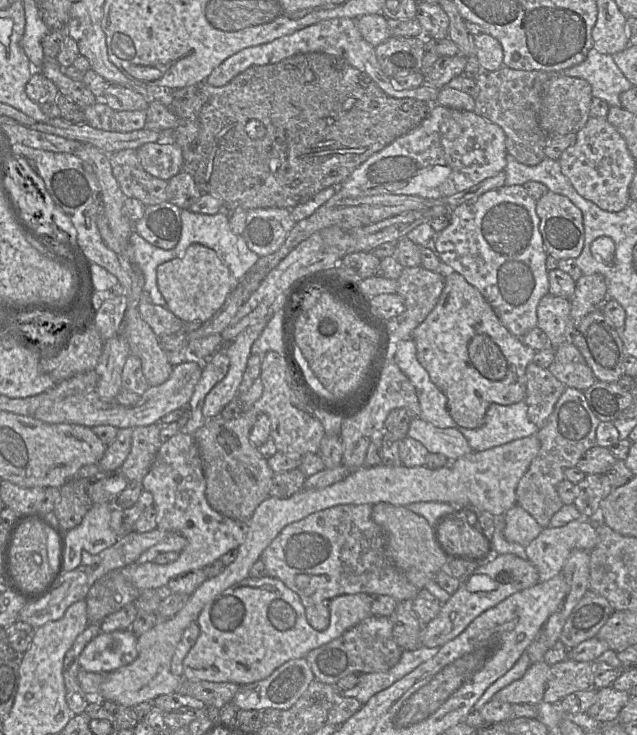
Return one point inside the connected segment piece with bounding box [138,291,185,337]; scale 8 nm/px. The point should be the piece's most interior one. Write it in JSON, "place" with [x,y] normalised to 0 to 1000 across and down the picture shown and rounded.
{"place":[254,437]}

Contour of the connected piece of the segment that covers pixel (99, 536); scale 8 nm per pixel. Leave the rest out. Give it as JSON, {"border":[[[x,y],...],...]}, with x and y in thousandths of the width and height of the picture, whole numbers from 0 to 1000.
{"border":[[[174,684],[146,686],[127,712],[105,724],[99,778],[119,774],[132,751],[151,755],[185,735],[185,729],[173,717],[174,688]]]}

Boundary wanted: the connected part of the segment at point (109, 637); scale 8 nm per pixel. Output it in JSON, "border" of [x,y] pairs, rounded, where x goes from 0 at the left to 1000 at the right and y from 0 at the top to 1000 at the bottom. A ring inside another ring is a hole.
{"border":[[[201,857],[157,861],[124,893],[126,909],[137,914],[171,916],[207,902],[217,893],[215,865]]]}

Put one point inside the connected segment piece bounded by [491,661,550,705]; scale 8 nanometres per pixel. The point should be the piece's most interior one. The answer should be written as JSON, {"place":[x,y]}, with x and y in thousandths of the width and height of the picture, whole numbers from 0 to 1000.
{"place":[830,937]}

